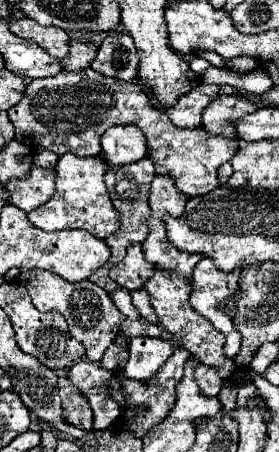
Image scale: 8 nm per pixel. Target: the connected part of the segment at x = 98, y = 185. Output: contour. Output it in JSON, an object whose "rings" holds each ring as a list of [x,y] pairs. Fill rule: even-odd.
{"rings":[[[65,153],[57,161],[57,191],[49,199],[49,203],[27,213],[29,221],[43,231],[61,231],[61,229],[85,229],[99,239],[113,235],[119,229],[119,215],[111,207],[109,191],[105,189],[105,161],[97,157],[77,157],[73,153]]]}

